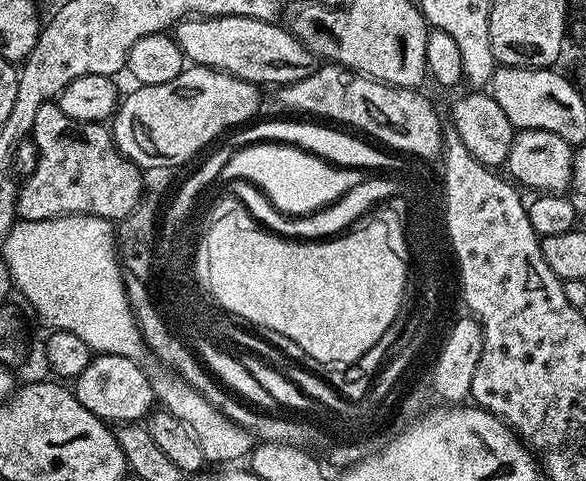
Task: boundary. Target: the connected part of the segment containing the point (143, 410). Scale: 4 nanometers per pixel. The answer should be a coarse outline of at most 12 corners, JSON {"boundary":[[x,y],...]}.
{"boundary":[[100,353],[73,378],[100,420],[141,422],[156,405],[133,357]]}

